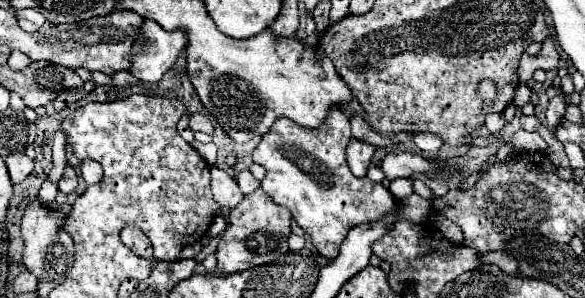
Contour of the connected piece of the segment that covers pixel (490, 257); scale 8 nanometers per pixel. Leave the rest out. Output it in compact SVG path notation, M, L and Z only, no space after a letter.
M486 252L486 254L480 254L478 258L480 258L483 265L498 264L502 268L502 272L518 274L518 262L512 256L504 254L504 252Z

